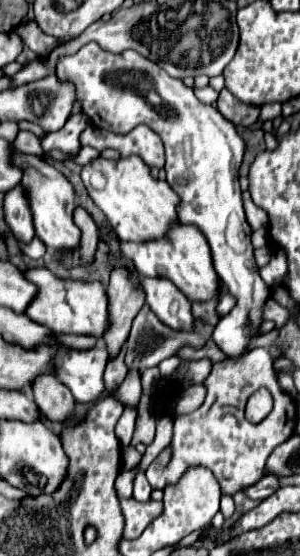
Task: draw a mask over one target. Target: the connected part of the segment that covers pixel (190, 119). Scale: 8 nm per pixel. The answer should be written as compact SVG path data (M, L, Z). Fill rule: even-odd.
M89 43L81 47L75 55L63 57L57 63L57 77L61 81L71 81L77 89L77 99L83 103L83 111L91 119L91 123L99 129L107 129L119 135L129 133L139 123L145 123L153 131L159 133L163 139L165 148L166 181L175 189L175 193L181 197L179 207L179 219L185 225L195 225L205 239L211 245L213 253L213 265L219 273L223 285L229 289L229 295L235 299L235 307L219 319L213 331L213 341L217 347L229 357L239 359L249 351L251 339L263 335L263 307L271 297L271 287L261 279L259 267L253 255L253 243L251 243L251 227L245 223L245 209L241 199L241 185L239 185L239 167L245 157L245 141L237 133L235 125L227 121L213 105L201 103L193 89L187 87L181 79L169 77L157 63L151 63L137 51L123 51L123 53L109 53L103 51L97 43Z

